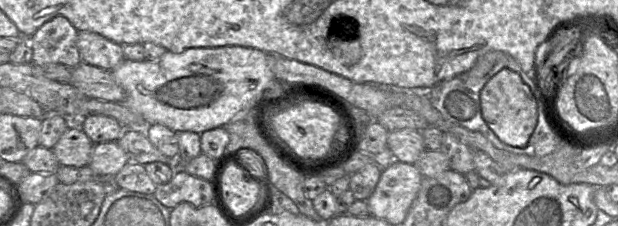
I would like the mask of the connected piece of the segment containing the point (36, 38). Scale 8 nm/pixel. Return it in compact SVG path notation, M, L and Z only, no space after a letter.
M57 16L44 23L32 36L32 64L62 64L75 68L81 63L77 48L78 31L66 17Z

